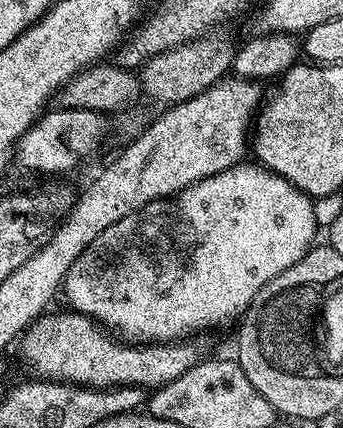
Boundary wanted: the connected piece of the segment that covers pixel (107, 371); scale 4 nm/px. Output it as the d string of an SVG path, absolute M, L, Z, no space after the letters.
M47 312L34 319L21 335L22 358L42 380L72 382L95 390L109 390L120 386L137 386L153 392L159 386L184 376L203 357L194 340L131 344L119 340L86 314L53 314Z

